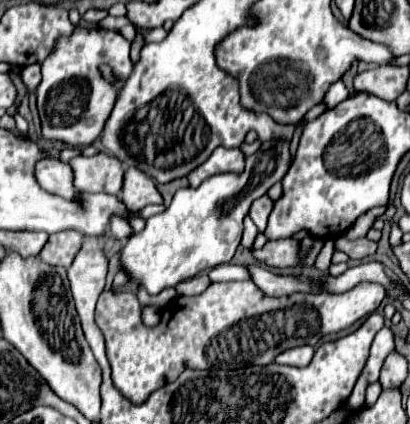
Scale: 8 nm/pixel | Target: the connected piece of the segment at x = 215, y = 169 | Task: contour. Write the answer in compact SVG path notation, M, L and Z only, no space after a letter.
M216 148L214 154L208 158L208 162L204 162L204 166L200 166L200 170L194 170L188 180L190 186L196 188L200 186L206 178L216 176L216 174L224 174L224 172L236 172L242 174L244 172L244 160L246 154L240 148Z

